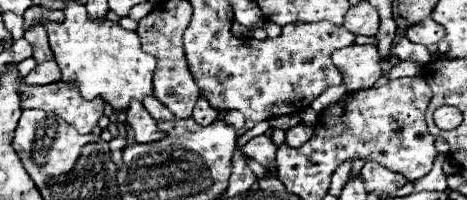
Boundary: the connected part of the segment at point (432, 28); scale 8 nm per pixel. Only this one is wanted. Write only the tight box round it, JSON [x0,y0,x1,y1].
[406,17,444,45]

